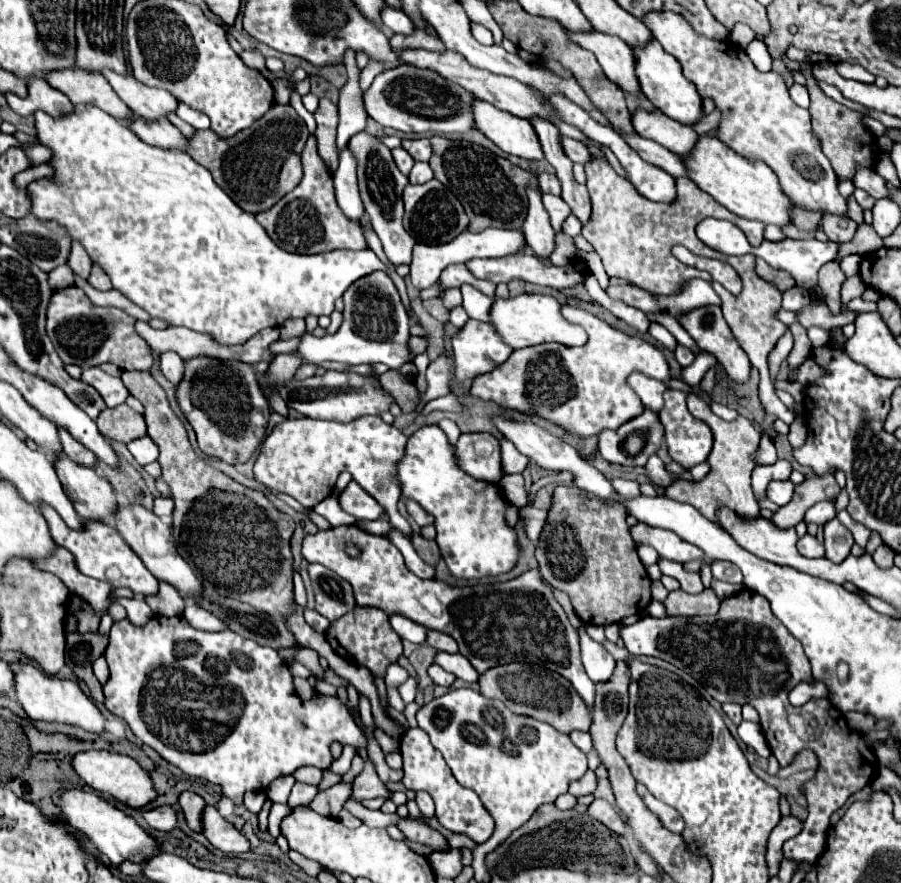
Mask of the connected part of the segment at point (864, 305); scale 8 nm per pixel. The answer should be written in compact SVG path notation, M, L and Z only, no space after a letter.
M855 298L855 300L849 302L847 308L848 310L857 312L871 312L877 311L877 304L875 304L875 302L867 302L867 300L863 300L863 298Z

